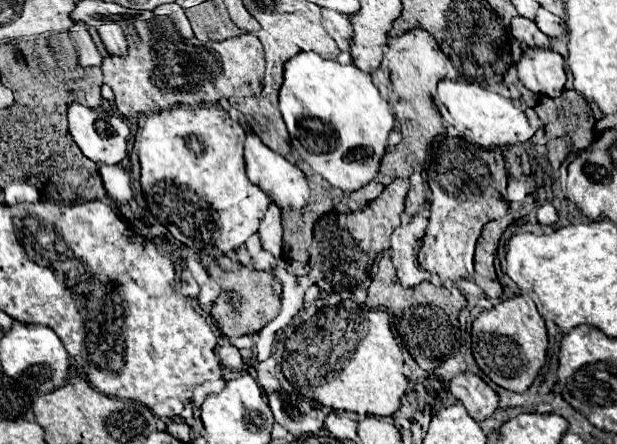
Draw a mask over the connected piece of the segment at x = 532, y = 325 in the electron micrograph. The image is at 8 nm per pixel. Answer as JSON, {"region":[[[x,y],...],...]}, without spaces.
{"region":[[[522,295],[500,301],[488,311],[482,311],[472,323],[472,353],[480,369],[500,387],[524,393],[546,359],[548,333],[544,319],[530,307]]]}

